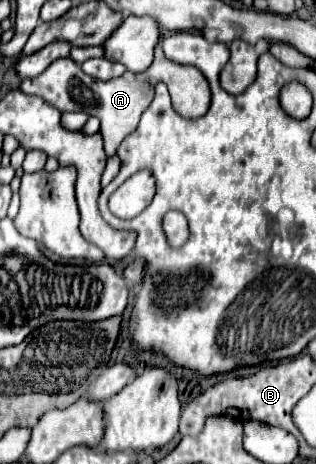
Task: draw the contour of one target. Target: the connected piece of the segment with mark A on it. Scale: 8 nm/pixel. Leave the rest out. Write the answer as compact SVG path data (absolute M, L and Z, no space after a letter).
M162 45L156 47L154 63L144 73L126 71L118 79L98 81L98 79L92 79L90 75L86 75L82 71L82 67L76 61L72 61L70 57L60 57L44 73L30 79L28 85L20 85L20 89L26 95L42 97L46 103L54 105L62 113L64 111L82 111L82 113L88 113L92 117L98 117L100 119L100 133L104 139L104 151L108 157L112 157L116 153L118 145L138 127L140 115L144 113L144 109L152 101L154 85L158 81L168 81L168 75L194 75L194 107L190 105L188 91L186 91L186 119L198 119L198 117L206 115L206 111L210 107L210 85L208 85L206 77L196 67L178 65L174 61L168 61L162 53Z

